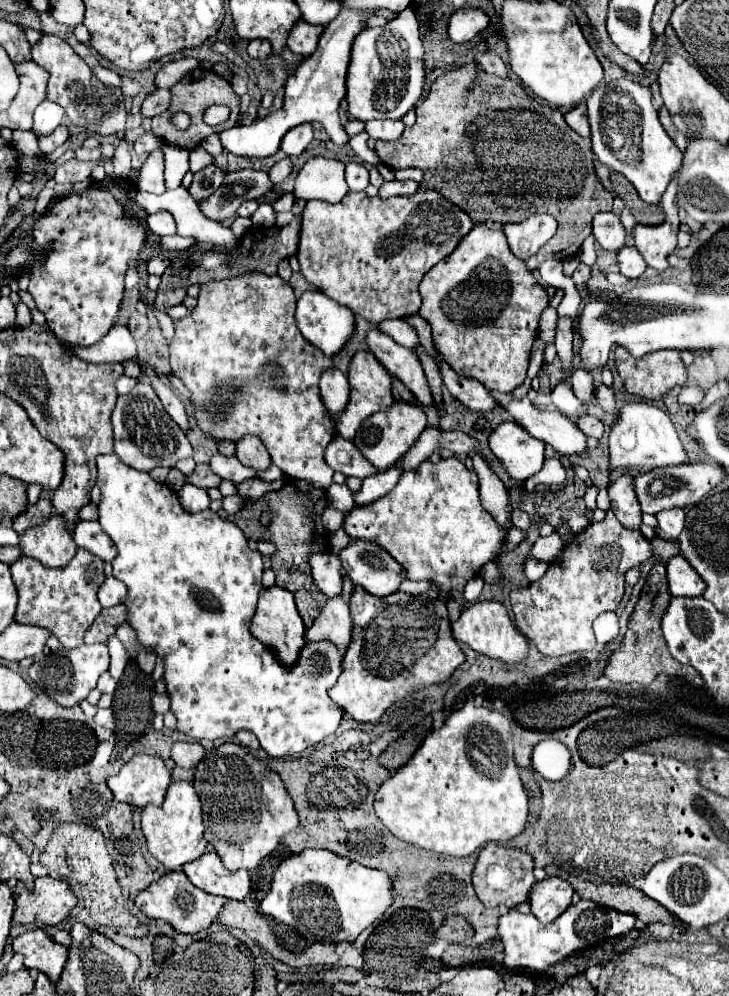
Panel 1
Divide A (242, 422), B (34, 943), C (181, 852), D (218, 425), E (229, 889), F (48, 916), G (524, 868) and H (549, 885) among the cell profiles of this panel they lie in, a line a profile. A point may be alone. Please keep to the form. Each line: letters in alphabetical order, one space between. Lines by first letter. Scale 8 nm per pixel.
A D
B
C
E
F
G
H

